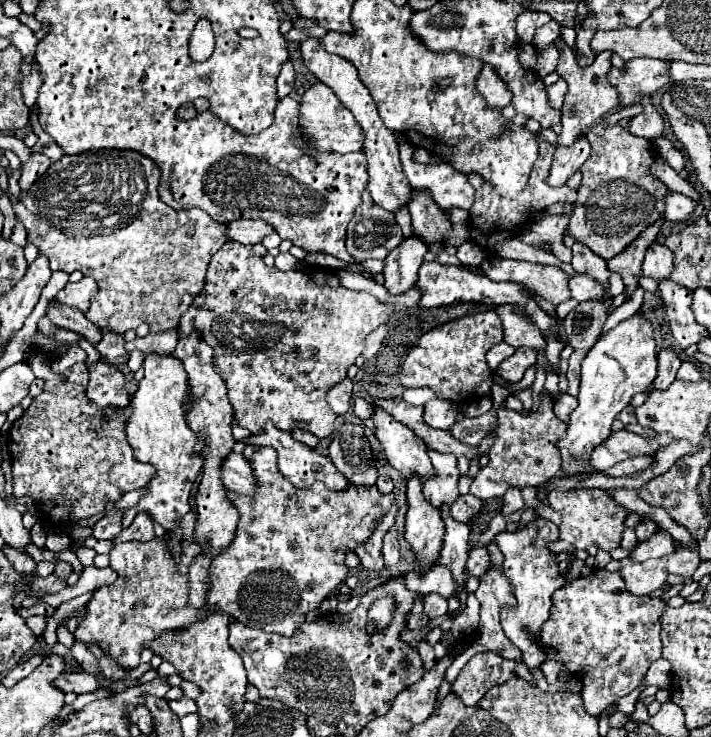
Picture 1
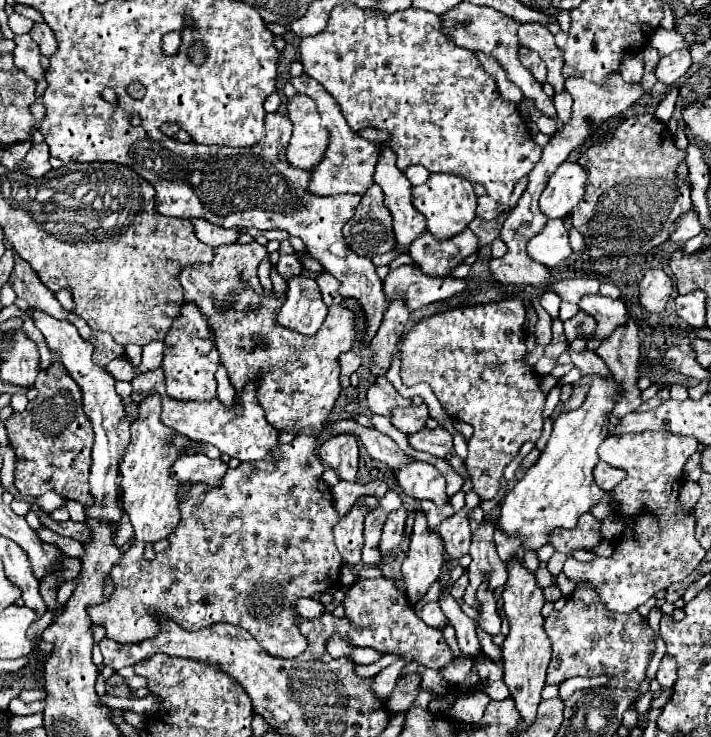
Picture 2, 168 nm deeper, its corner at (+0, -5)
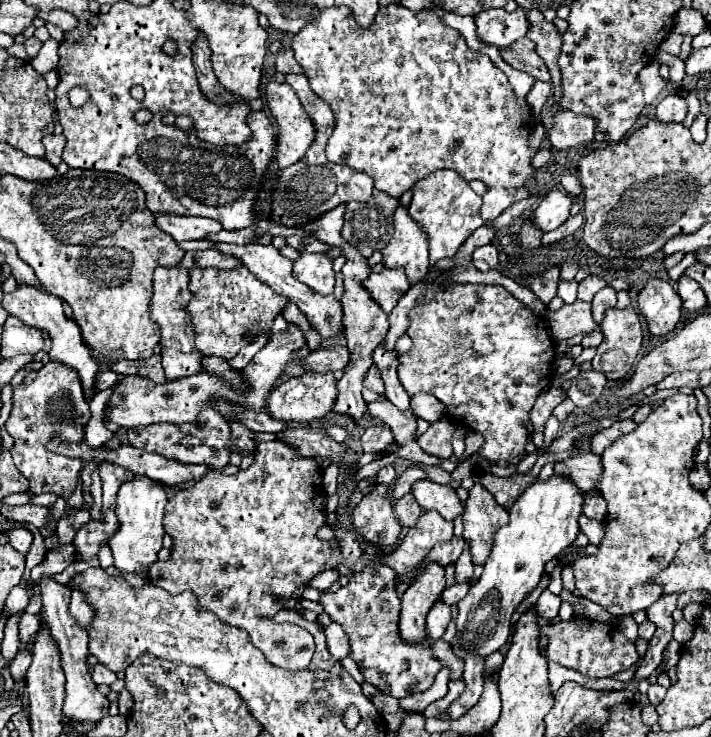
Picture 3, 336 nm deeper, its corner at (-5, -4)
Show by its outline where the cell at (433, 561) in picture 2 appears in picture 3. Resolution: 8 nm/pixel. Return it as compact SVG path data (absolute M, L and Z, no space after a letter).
M428 566L420 578L402 594L402 612L400 612L400 636L406 642L422 642L426 636L426 614L432 604L440 598L446 588L444 568Z

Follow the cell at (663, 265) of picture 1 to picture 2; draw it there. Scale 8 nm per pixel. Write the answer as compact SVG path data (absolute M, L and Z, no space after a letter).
M651 269L639 283L639 305L647 313L661 313L673 293L671 277L661 269Z

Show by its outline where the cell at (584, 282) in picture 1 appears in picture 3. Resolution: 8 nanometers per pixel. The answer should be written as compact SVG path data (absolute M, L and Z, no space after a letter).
M632 306L624 310L610 308L606 310L600 328L604 340L592 360L592 368L606 374L606 378L620 380L632 370L642 346L642 326L638 314Z

